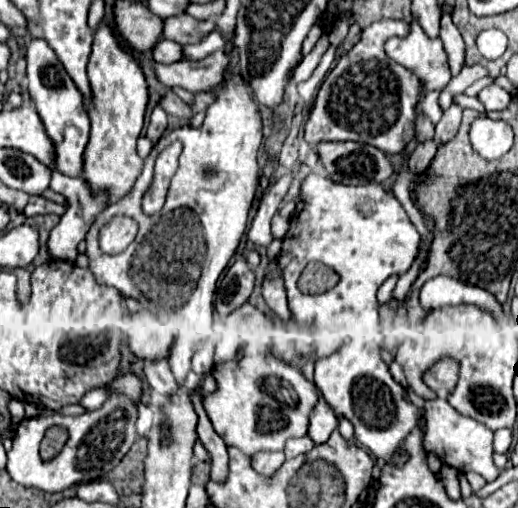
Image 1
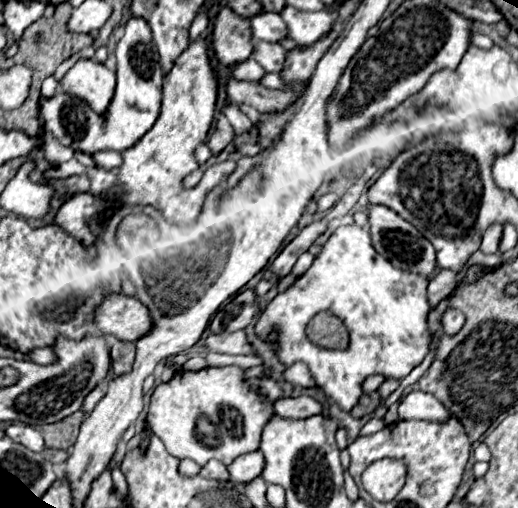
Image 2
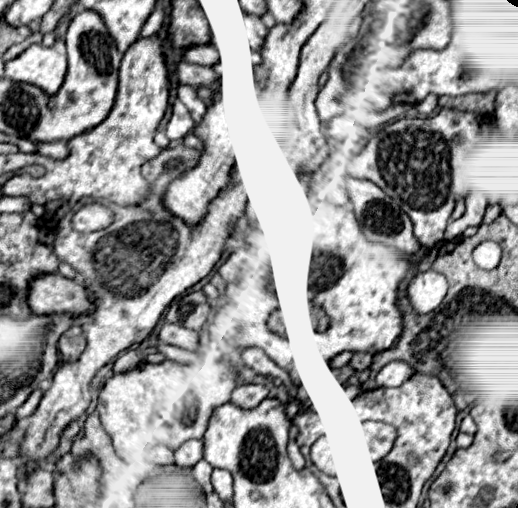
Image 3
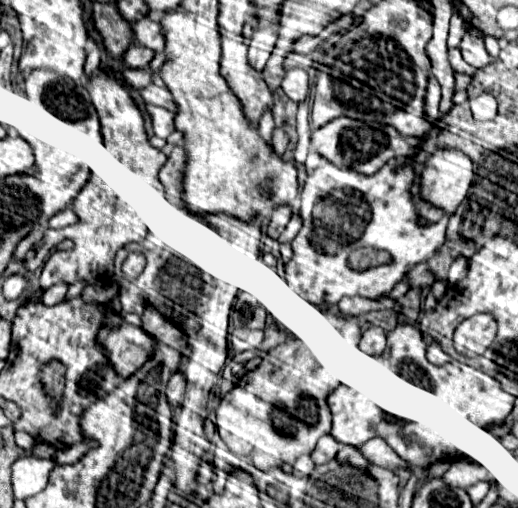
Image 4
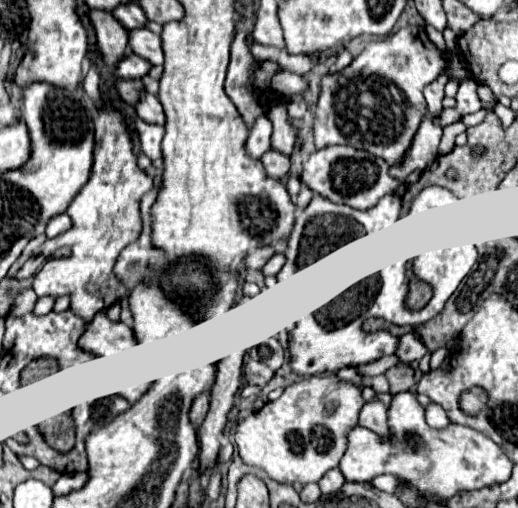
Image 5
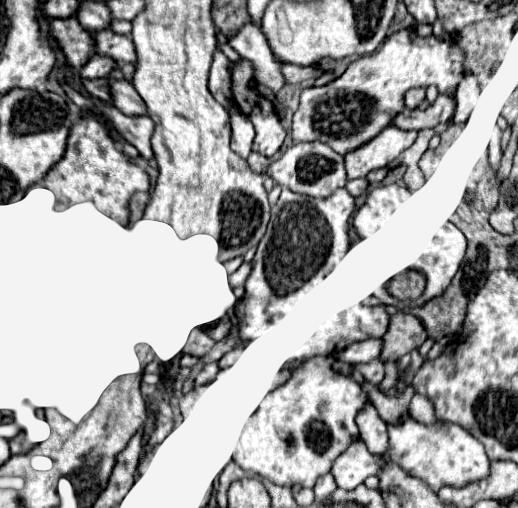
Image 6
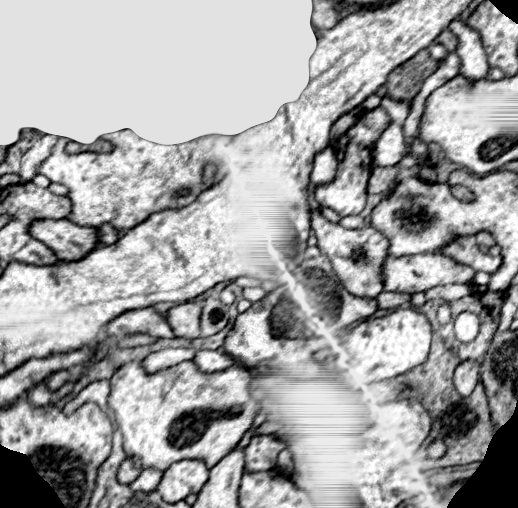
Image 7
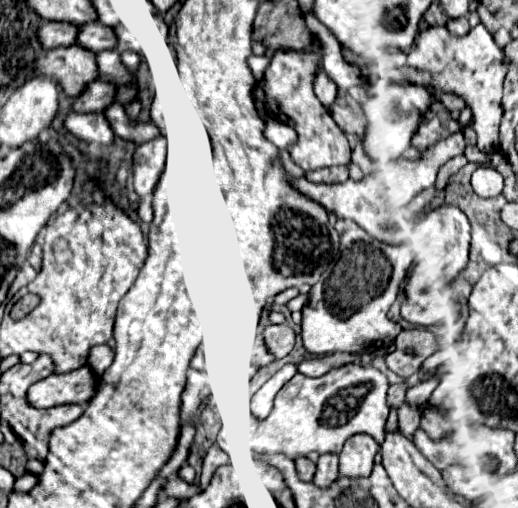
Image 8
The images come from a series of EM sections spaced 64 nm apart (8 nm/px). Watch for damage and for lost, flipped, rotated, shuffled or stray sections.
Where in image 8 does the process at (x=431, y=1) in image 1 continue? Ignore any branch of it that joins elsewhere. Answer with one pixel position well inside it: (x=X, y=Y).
(x=453, y=1)

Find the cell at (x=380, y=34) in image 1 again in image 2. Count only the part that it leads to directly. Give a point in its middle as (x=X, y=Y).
(x=446, y=192)

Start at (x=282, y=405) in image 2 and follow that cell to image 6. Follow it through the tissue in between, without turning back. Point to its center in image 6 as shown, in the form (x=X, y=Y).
(x=374, y=431)

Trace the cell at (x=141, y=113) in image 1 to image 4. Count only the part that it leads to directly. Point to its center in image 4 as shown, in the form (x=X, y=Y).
(x=112, y=211)

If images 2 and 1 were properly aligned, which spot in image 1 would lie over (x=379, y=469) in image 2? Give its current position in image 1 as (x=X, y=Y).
(x=434, y=363)

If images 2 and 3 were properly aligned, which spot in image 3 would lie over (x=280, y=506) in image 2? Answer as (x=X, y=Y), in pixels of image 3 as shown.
(x=224, y=487)

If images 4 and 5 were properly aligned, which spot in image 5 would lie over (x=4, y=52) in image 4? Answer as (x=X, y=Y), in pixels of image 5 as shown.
(x=7, y=55)

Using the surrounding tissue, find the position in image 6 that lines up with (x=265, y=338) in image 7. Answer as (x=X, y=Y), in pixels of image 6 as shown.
(x=276, y=306)

